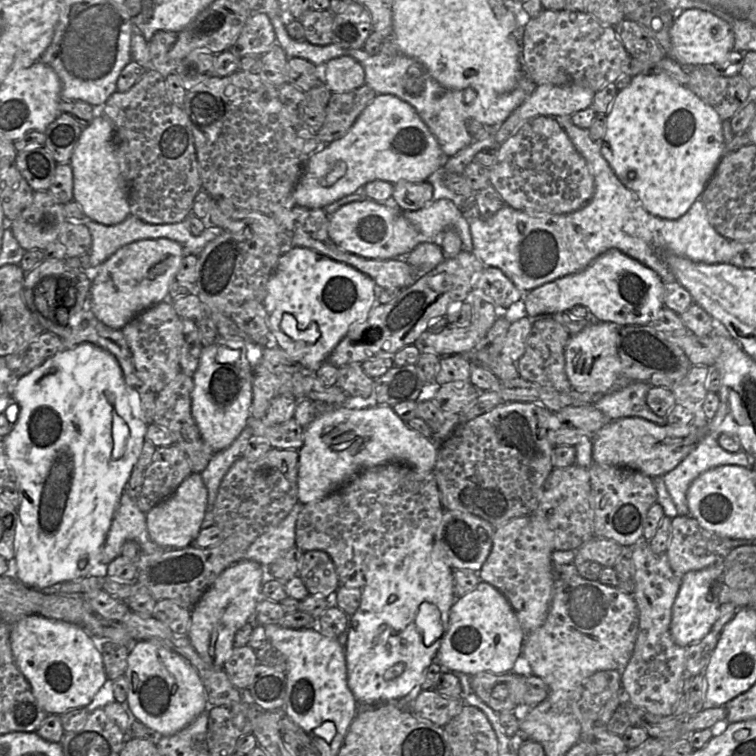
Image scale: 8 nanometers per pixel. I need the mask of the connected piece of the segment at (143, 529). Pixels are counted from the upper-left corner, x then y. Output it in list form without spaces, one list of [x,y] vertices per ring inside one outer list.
[[[124,491],[122,493],[120,502],[119,502],[119,504],[116,508],[110,529],[107,533],[104,545],[102,547],[102,553],[101,553],[101,563],[102,564],[108,565],[109,562],[113,561],[119,555],[122,555],[121,554],[122,547],[123,547],[124,543],[128,540],[136,541],[141,547],[142,553],[141,553],[141,556],[140,556],[140,560],[137,563],[138,572],[140,572],[140,570],[145,570],[146,567],[149,565],[149,563],[152,560],[155,560],[156,558],[158,558],[164,552],[164,550],[174,550],[174,549],[163,549],[162,547],[158,546],[151,539],[149,532],[148,532],[148,528],[147,528],[146,514],[147,513],[142,512],[140,510],[140,508],[138,507],[137,499],[132,498],[126,491]]]

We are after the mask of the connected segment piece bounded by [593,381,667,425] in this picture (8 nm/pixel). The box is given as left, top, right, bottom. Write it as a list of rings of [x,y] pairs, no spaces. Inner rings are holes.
[[[633,382],[621,390],[605,394],[593,405],[610,421],[639,417],[657,425],[665,425],[665,417],[656,415],[646,404],[646,395],[651,387],[648,382]]]

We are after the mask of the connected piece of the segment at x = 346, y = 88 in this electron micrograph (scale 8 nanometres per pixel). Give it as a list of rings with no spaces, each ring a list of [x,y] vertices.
[[[339,56],[322,67],[322,81],[331,92],[349,92],[365,84],[364,69],[353,57]]]

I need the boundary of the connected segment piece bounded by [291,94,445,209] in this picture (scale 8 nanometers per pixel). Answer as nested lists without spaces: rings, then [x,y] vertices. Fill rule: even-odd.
[[[377,94],[344,136],[323,144],[307,158],[291,199],[298,206],[318,209],[374,180],[424,182],[443,166],[444,159],[438,141],[410,104],[391,94]]]

